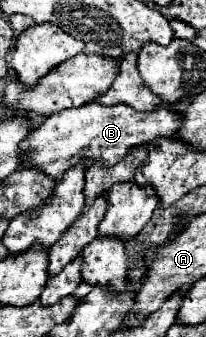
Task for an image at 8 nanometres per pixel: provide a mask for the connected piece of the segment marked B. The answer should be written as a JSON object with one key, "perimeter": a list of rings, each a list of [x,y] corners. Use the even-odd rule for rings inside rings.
{"perimeter":[[[83,104],[83,108],[69,108],[51,114],[37,130],[31,130],[21,142],[21,158],[27,168],[39,168],[49,178],[59,182],[67,170],[77,166],[81,160],[101,162],[105,168],[115,166],[127,156],[127,152],[141,144],[151,144],[155,138],[173,138],[181,128],[181,116],[167,104],[161,104],[153,112],[135,112],[127,104],[103,106]]]}

